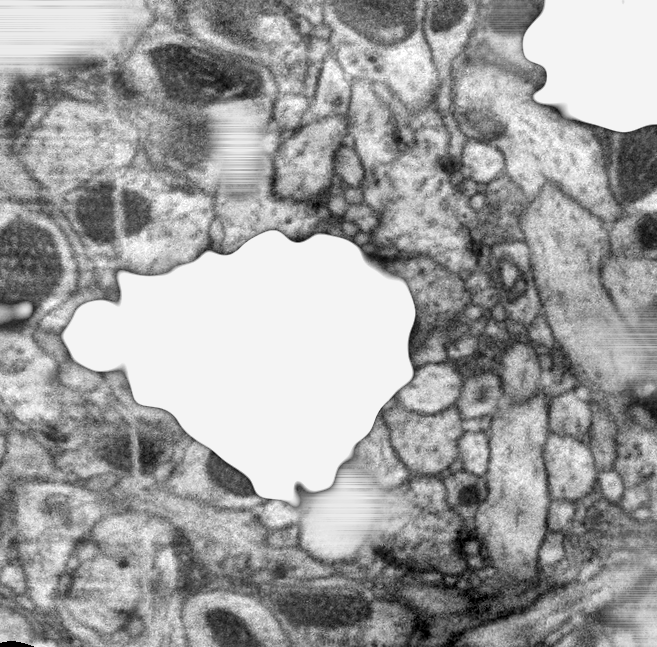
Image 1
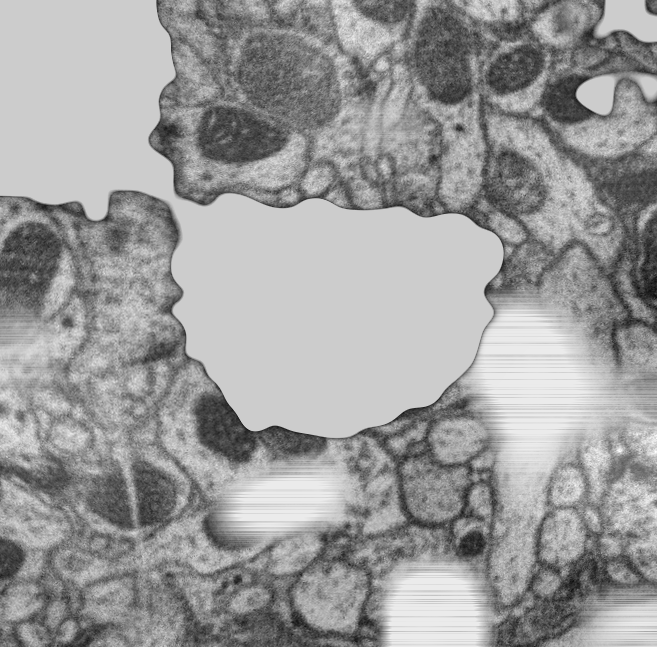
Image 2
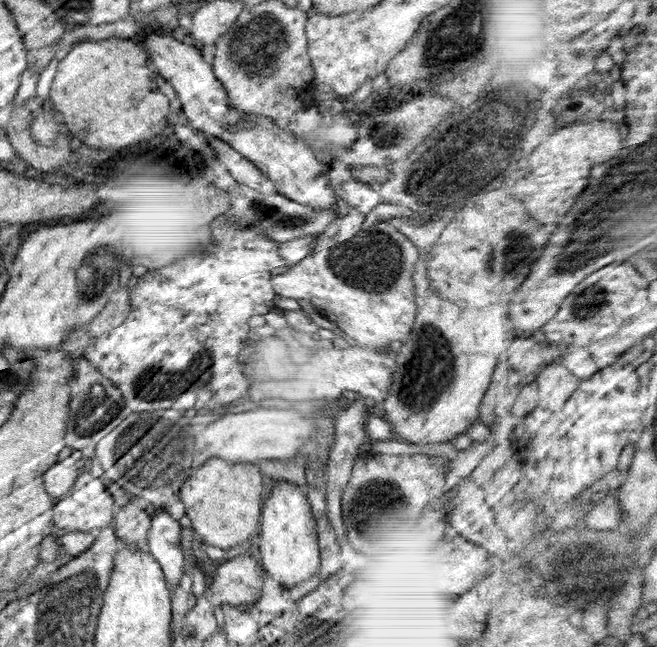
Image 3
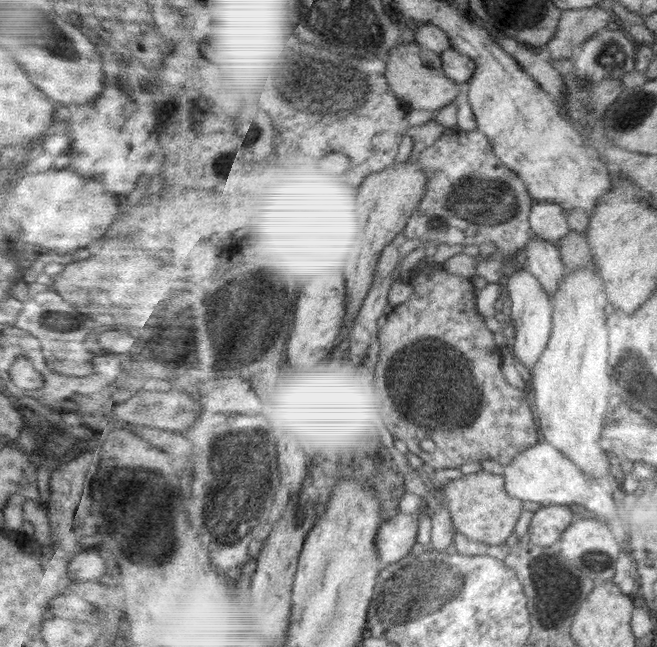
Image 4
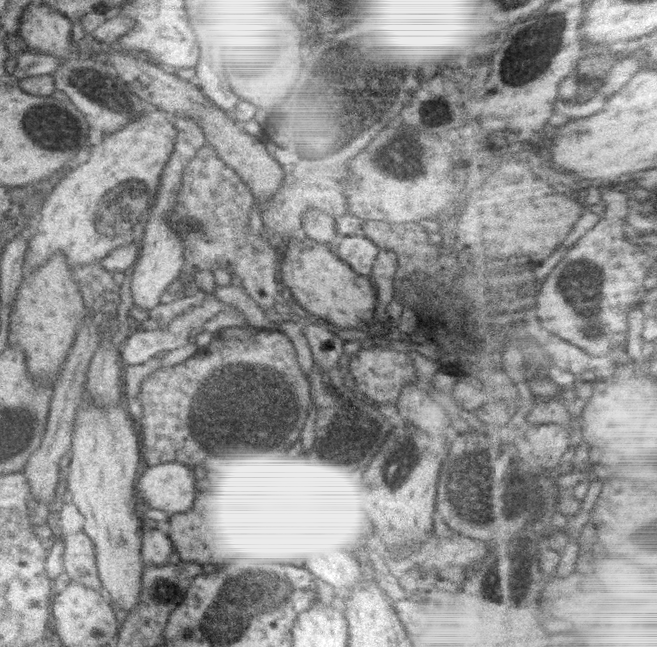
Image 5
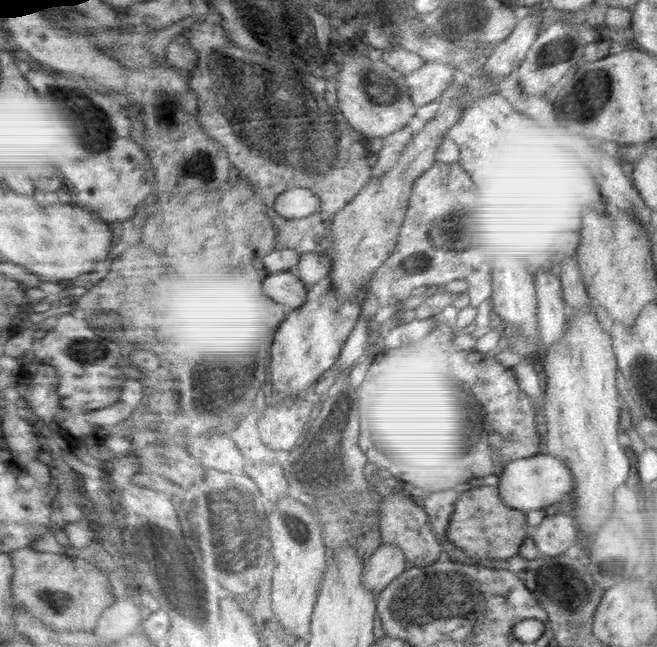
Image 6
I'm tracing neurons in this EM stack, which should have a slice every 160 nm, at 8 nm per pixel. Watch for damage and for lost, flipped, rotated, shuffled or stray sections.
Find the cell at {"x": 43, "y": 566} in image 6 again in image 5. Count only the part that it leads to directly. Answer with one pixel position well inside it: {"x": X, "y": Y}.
{"x": 648, "y": 528}

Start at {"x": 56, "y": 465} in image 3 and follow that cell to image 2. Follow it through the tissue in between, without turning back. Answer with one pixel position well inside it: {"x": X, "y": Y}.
{"x": 568, "y": 488}

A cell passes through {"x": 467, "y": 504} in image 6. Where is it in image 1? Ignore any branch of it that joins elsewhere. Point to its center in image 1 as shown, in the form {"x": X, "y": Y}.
{"x": 428, "y": 444}

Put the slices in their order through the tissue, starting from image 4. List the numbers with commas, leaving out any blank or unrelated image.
4, 6, 5, 2, 1, 3

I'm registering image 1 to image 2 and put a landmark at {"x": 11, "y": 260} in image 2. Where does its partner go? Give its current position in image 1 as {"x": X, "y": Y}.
{"x": 8, "y": 249}

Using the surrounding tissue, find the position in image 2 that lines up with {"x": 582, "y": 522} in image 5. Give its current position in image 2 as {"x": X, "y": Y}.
{"x": 59, "y": 529}

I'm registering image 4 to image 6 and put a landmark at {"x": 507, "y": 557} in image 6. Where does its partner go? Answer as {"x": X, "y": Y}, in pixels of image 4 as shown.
{"x": 503, "y": 551}

